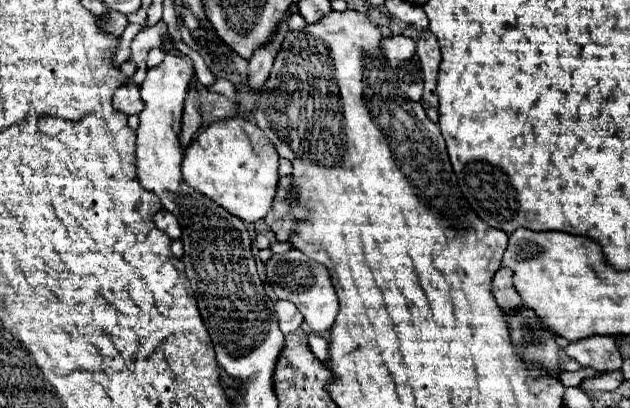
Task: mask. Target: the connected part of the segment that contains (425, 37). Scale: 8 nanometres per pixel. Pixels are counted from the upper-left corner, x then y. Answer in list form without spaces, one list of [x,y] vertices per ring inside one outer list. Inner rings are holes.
[[[424,30],[418,40],[418,58],[420,66],[424,70],[424,94],[422,94],[422,106],[424,108],[438,108],[436,98],[436,76],[438,76],[438,64],[440,64],[440,48],[438,40],[430,30]]]

